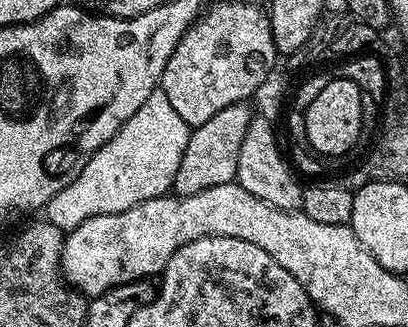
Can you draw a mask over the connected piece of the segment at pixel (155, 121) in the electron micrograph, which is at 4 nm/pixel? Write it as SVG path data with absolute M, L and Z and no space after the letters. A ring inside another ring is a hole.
M156 88L149 96L149 100L145 100L145 104L141 104L141 108L137 108L137 112L133 112L133 116L129 116L129 120L125 120L123 126L114 131L102 145L95 148L95 151L90 151L91 159L89 154L86 161L78 167L74 177L68 181L67 186L61 188L61 192L57 192L57 196L53 196L53 200L47 202L46 221L56 226L60 232L70 232L95 216L123 214L145 200L163 198L166 190L170 191L175 185L177 168L181 164L181 156L185 152L187 141L191 139L191 131L192 127L187 126L185 120L177 116L177 112L173 112L173 106L169 104L169 98L165 96L163 89Z

